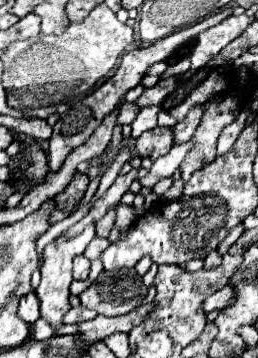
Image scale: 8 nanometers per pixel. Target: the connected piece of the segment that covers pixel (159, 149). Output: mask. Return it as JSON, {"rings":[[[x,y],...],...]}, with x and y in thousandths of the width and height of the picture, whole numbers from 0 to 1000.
{"rings":[[[593,358],[516,397],[516,419],[539,430],[539,441],[578,441],[609,447],[616,436],[647,430],[655,413],[671,408],[663,397],[663,358]]]}

